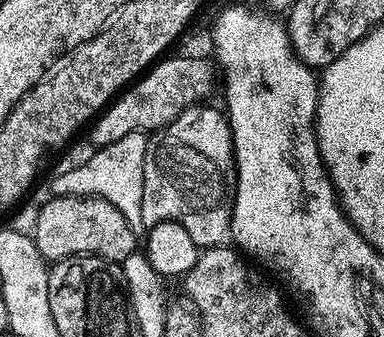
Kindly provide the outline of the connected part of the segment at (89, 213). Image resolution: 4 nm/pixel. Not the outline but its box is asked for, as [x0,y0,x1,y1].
[33,195,136,261]

